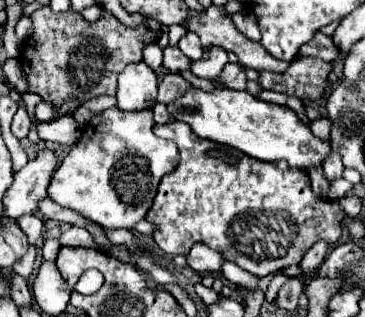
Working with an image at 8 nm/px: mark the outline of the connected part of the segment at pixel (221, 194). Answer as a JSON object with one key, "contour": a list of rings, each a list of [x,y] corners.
{"contour":[[[182,121],[156,125],[154,133],[156,137],[174,141],[180,153],[180,165],[176,167],[174,173],[166,175],[164,181],[160,181],[154,203],[146,213],[146,221],[154,225],[152,237],[164,253],[172,257],[188,255],[194,243],[204,243],[220,251],[226,261],[232,261],[240,269],[262,279],[288,265],[298,265],[304,253],[320,239],[326,241],[330,249],[336,247],[342,235],[342,221],[346,213],[340,209],[336,201],[332,203],[328,199],[314,197],[310,187],[310,177],[306,171],[292,169],[290,165],[286,165],[286,161],[274,161],[274,163],[258,161],[254,157],[240,153],[238,149],[224,147],[208,139],[198,139],[194,137],[192,129]]]}

